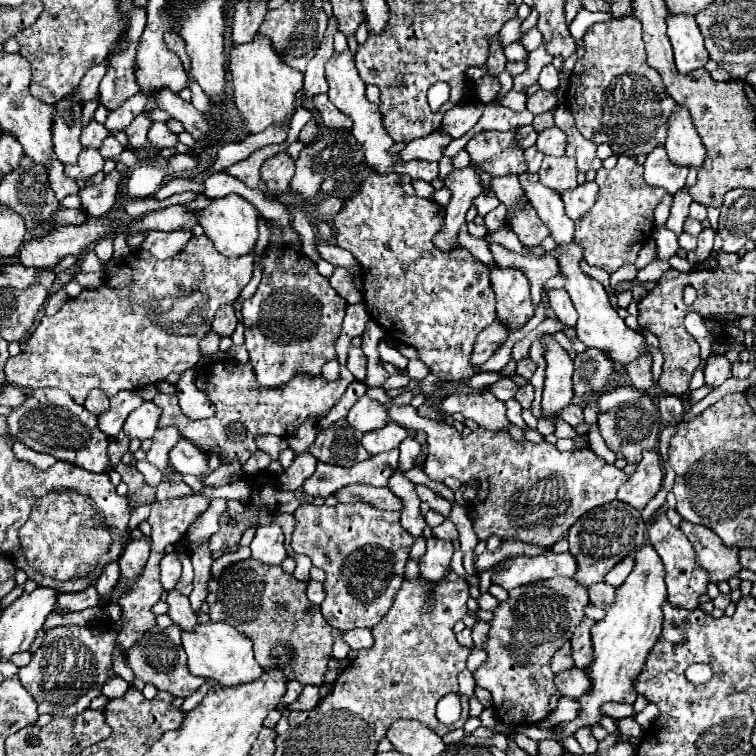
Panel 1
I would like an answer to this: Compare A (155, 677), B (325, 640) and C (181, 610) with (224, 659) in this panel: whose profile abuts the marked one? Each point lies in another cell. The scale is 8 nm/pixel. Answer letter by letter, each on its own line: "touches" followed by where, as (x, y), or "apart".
A: touches (186, 659)
B: touches (246, 635)
C: touches (192, 628)

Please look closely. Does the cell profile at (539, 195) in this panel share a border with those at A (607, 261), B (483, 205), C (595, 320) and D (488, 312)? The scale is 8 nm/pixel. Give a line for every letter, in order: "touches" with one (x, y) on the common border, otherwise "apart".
A: touches (574, 230)
B: apart
C: touches (567, 243)
D: apart

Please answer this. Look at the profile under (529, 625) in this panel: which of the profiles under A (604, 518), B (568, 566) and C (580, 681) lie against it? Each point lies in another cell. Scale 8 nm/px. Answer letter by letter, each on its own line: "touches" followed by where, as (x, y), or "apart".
A: touches (579, 583)
B: touches (541, 580)
C: touches (556, 686)

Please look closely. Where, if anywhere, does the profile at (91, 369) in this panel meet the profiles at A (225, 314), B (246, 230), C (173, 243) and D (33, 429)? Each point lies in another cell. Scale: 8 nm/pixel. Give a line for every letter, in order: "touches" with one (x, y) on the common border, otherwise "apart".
A: touches (215, 313)
B: touches (221, 253)
C: touches (169, 257)
D: touches (60, 389)

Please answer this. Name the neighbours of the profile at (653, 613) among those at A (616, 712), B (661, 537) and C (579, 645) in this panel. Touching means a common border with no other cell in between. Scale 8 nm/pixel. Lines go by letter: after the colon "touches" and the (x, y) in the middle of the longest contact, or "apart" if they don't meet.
A: touches (615, 702)
B: touches (663, 564)
C: touches (592, 645)

